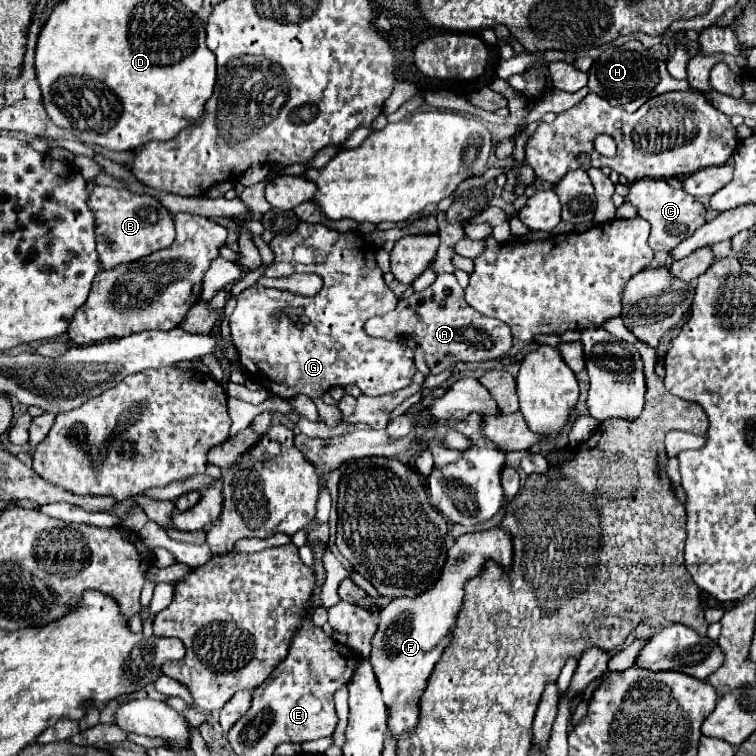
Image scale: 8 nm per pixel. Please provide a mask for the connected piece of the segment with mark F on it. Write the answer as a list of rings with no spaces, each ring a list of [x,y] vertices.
[[[501,528],[463,534],[449,548],[445,570],[431,590],[417,598],[391,600],[387,608],[379,612],[379,626],[371,638],[369,662],[387,706],[387,728],[395,738],[403,732],[415,730],[419,724],[419,700],[427,688],[435,662],[441,658],[441,652],[447,648],[453,634],[455,616],[463,602],[463,586],[467,578],[477,576],[485,560],[501,562],[501,566],[507,570],[513,558],[511,548],[511,538],[509,534],[503,534]]]

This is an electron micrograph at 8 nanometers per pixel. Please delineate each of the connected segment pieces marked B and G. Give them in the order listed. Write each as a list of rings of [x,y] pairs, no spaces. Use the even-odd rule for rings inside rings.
[[[97,186],[91,192],[89,208],[95,212],[97,228],[97,252],[101,260],[101,268],[113,268],[123,262],[135,262],[155,250],[167,248],[175,240],[173,216],[157,198],[149,194],[139,194],[131,190],[115,190],[109,186]]]
[[[301,222],[297,230],[291,234],[277,234],[271,242],[269,248],[273,250],[275,260],[265,266],[263,276],[287,276],[293,272],[313,272],[323,278],[323,288],[317,296],[305,298],[305,296],[293,296],[289,292],[279,292],[273,288],[263,288],[263,286],[251,286],[241,292],[237,300],[237,308],[233,310],[229,324],[231,324],[231,336],[237,344],[239,360],[247,374],[261,382],[269,392],[289,400],[297,394],[309,396],[317,408],[321,420],[327,424],[335,426],[341,422],[341,412],[335,406],[325,406],[321,402],[321,394],[327,392],[333,386],[347,386],[347,384],[357,384],[359,390],[367,396],[381,396],[381,394],[391,394],[397,392],[413,382],[413,376],[417,372],[413,364],[413,352],[407,346],[401,346],[399,342],[387,342],[387,340],[375,340],[369,338],[363,330],[363,324],[379,314],[385,314],[397,306],[397,296],[389,290],[389,286],[383,280],[383,272],[377,266],[375,260],[375,250],[365,242],[361,234],[353,232],[337,232],[331,230],[323,224],[307,224]],[[297,252],[303,252],[303,258],[297,256]],[[277,308],[299,308],[303,310],[303,316],[309,318],[307,326],[293,326],[289,318],[271,318],[271,312]]]

